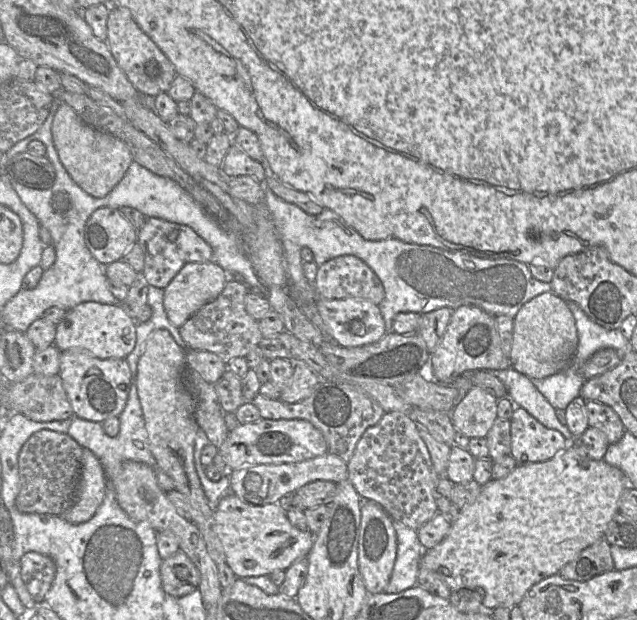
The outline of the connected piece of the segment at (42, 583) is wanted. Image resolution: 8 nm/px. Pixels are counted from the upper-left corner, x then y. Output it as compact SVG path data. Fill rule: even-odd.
M27 552L20 560L20 574L36 603L44 601L56 576L54 560L37 552Z

